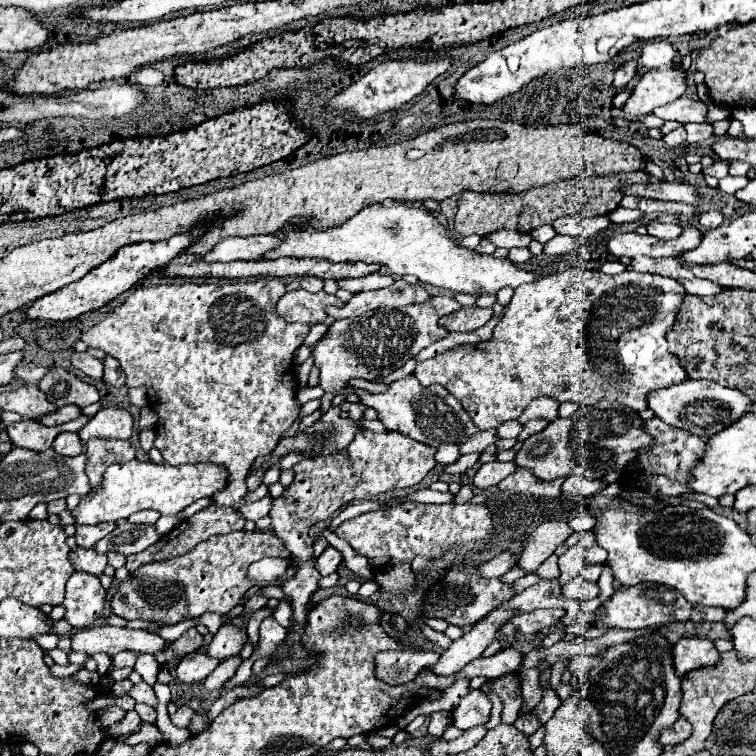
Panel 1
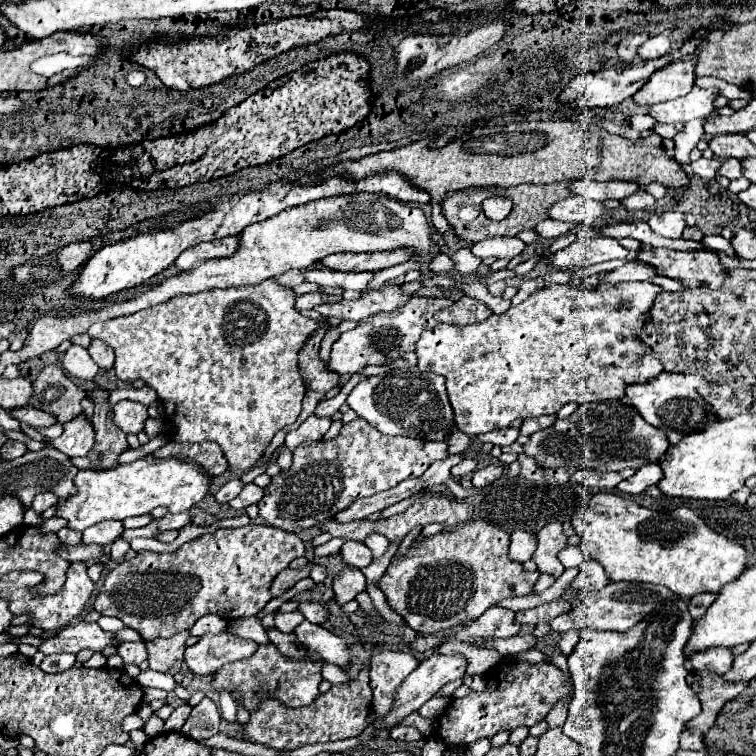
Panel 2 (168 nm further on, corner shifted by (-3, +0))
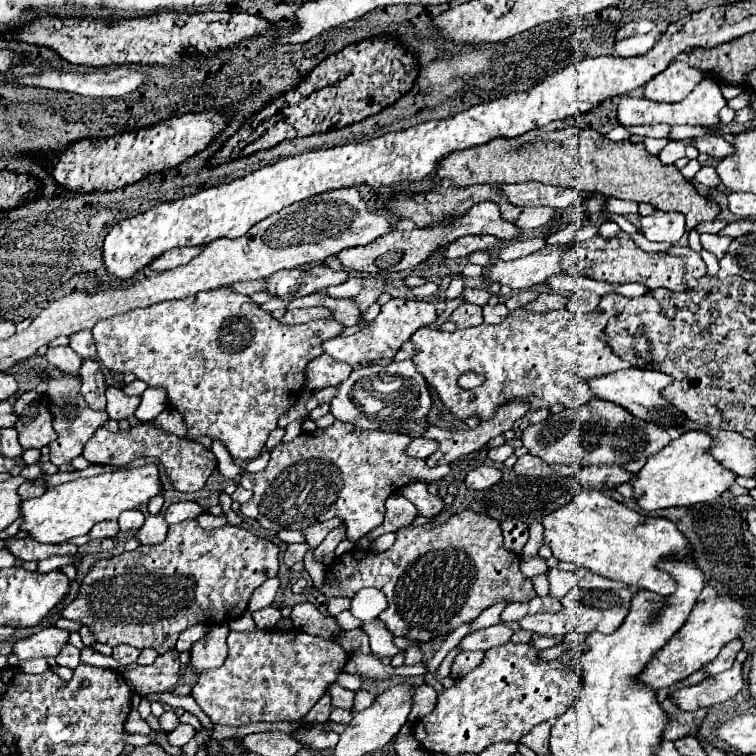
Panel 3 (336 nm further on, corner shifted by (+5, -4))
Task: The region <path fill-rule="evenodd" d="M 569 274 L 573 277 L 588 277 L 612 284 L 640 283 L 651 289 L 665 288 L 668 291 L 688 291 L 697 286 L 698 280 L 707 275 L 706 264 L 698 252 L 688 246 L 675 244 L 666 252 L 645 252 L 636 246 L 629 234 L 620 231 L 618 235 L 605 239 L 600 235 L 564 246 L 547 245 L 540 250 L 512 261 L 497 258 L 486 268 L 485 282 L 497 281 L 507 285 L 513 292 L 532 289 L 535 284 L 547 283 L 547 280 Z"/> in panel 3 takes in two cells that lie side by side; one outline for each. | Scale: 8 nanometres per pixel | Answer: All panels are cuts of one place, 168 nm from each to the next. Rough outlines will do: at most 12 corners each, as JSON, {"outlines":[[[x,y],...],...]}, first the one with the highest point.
{"outlines":[[[629,234],[563,254],[573,277],[688,291],[707,275],[698,252],[645,252]],[[575,242],[547,245],[512,261],[497,258],[485,282],[513,292],[564,275],[563,254]]]}

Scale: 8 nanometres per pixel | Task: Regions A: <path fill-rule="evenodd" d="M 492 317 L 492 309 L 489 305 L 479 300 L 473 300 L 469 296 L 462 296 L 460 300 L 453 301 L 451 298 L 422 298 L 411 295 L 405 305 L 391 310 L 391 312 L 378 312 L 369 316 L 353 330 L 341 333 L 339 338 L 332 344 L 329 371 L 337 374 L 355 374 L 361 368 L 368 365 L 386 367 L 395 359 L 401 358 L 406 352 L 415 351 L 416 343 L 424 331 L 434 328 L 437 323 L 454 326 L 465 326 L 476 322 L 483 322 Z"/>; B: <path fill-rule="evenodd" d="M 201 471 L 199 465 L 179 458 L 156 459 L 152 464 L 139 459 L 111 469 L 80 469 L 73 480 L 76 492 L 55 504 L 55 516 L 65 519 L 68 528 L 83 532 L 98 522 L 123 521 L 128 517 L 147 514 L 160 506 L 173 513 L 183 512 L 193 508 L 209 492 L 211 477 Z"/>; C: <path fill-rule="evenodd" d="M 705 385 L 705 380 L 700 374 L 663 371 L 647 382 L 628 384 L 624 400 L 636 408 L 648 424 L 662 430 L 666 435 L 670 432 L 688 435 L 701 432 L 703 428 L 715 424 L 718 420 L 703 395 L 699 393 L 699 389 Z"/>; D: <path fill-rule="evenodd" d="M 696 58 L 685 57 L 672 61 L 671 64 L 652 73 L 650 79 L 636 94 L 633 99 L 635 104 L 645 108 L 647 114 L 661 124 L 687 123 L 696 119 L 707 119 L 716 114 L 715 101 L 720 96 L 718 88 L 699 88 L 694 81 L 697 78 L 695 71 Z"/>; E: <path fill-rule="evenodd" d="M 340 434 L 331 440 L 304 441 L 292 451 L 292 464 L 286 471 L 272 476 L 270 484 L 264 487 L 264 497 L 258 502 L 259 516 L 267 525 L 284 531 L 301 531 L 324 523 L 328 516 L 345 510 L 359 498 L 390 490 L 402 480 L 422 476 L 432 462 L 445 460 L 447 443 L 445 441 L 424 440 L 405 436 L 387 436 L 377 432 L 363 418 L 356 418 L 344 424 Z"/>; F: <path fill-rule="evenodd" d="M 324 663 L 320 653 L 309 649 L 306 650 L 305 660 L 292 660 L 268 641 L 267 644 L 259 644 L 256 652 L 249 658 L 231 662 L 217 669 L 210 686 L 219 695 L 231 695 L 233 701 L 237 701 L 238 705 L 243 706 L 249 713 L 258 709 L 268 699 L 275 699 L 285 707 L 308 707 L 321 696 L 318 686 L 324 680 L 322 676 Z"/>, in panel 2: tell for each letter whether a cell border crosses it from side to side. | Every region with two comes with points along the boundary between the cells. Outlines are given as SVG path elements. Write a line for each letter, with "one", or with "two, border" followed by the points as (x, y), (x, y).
A: two, border (453, 302), (440, 309), (434, 315), (437, 322)
B: one
C: one
D: two, border (694, 84), (685, 95), (653, 103), (645, 108)
E: one
F: one

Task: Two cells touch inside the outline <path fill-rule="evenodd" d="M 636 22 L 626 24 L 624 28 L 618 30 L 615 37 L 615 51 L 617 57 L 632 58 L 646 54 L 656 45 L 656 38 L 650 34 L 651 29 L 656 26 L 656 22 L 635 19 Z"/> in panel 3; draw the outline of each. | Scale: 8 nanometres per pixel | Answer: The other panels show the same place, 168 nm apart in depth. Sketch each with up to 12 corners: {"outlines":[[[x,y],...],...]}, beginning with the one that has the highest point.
{"outlines":[[[650,19],[635,20],[618,30],[615,41],[649,34],[657,25]],[[652,34],[634,35],[615,41],[617,57],[646,54],[656,45]]]}

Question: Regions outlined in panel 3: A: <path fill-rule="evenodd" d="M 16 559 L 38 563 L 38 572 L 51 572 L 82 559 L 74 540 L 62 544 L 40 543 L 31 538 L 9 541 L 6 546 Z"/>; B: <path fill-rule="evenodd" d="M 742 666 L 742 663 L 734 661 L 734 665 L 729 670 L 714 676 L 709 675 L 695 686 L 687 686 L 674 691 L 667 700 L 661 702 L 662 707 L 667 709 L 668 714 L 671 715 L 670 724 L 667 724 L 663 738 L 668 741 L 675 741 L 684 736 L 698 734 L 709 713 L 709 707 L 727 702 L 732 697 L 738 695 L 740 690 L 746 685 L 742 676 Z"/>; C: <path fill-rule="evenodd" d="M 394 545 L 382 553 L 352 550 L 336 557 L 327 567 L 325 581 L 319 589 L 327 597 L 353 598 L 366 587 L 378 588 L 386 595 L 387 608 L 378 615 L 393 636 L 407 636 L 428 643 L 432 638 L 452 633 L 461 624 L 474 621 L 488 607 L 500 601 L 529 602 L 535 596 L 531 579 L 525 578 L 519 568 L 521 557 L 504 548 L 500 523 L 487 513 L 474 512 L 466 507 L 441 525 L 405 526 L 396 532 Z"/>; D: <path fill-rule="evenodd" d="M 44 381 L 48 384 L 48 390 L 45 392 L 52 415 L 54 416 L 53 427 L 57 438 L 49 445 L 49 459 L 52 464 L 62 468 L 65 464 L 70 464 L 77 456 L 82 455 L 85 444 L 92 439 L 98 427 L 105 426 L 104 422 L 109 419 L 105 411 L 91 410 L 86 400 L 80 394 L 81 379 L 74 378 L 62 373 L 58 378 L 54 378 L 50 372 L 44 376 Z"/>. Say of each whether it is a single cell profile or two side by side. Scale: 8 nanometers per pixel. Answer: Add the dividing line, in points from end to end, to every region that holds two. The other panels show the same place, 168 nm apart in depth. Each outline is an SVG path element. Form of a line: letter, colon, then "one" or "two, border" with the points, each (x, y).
A: two, border (77, 553), (70, 556), (51, 555), (37, 562)
B: two, border (668, 697), (684, 710), (691, 711), (697, 707), (708, 707)
C: one
D: one

